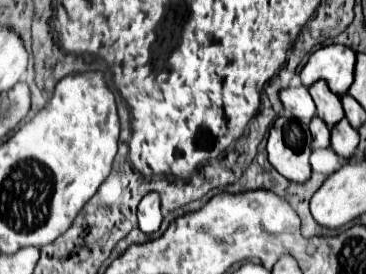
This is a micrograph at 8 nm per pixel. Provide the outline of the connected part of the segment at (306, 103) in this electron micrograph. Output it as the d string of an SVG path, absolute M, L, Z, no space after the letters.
M299 85L299 87L287 87L279 91L279 99L283 103L285 109L291 111L293 117L309 123L311 117L315 115L315 103L307 91L307 87Z

